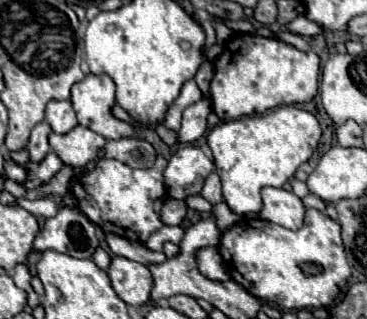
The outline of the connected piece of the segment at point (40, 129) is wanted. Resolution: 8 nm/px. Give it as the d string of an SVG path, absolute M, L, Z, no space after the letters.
M41 121L41 123L37 123L33 127L31 137L29 137L29 143L27 143L27 151L29 151L29 157L31 157L31 163L33 165L41 163L45 159L45 155L51 151L49 141L47 141L49 133L51 133L51 127L49 127L47 121Z

